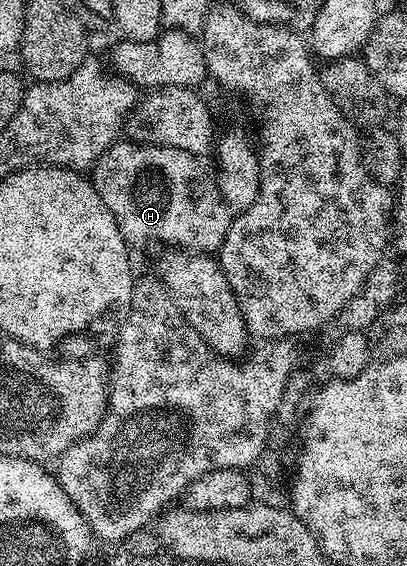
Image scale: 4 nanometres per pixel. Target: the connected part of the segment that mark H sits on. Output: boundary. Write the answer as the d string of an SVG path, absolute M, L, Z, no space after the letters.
M119 140L103 154L91 170L91 181L100 199L115 216L126 245L136 248L159 244L176 249L213 254L220 251L233 219L231 208L218 189L216 179L205 170L196 155L182 149L157 145L139 145Z

